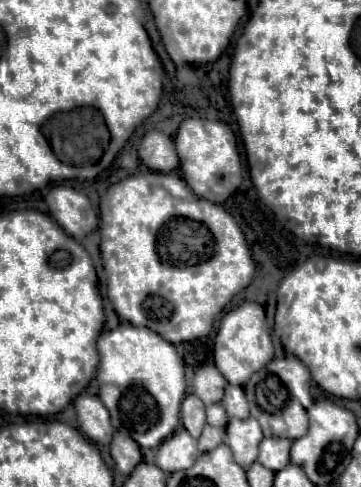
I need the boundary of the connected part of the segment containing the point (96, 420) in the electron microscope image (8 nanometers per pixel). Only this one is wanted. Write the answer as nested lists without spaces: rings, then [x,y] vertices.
[[[80,393],[74,399],[74,409],[78,415],[80,431],[98,445],[110,445],[114,427],[110,423],[110,413],[96,395]]]

